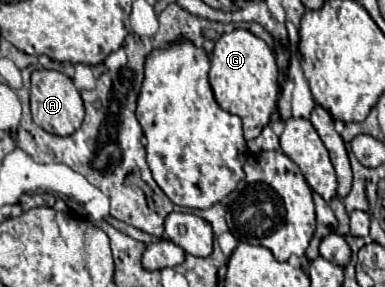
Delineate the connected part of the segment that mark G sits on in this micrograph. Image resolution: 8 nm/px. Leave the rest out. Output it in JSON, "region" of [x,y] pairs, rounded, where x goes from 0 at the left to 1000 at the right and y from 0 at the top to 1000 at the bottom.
{"region":[[[608,101],[561,143],[545,192],[545,296],[566,366],[629,415],[639,491],[675,470],[675,456],[696,436],[706,387],[717,380],[717,331],[727,310],[722,261],[727,240],[706,171],[649,108]]]}

